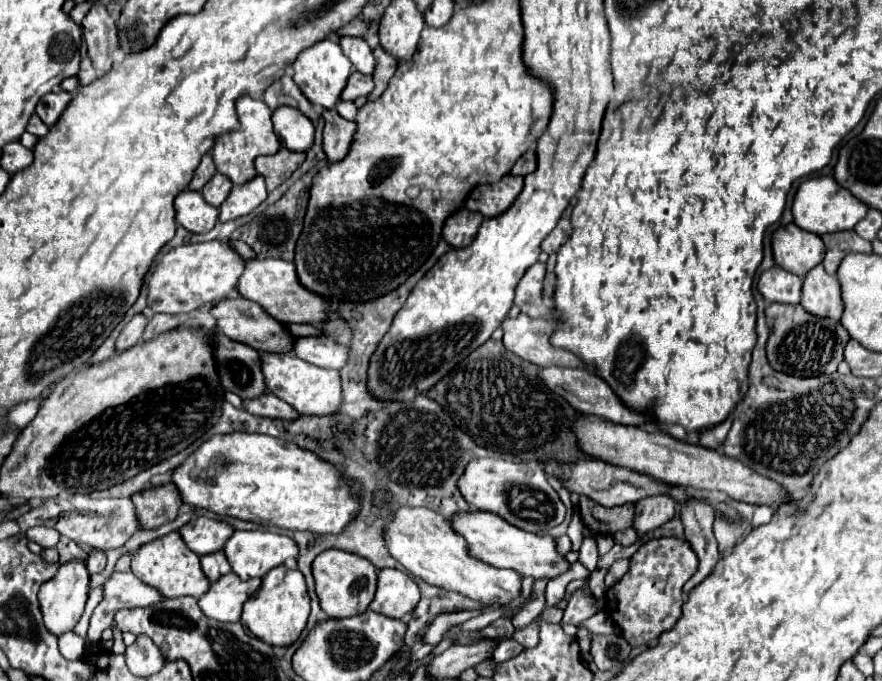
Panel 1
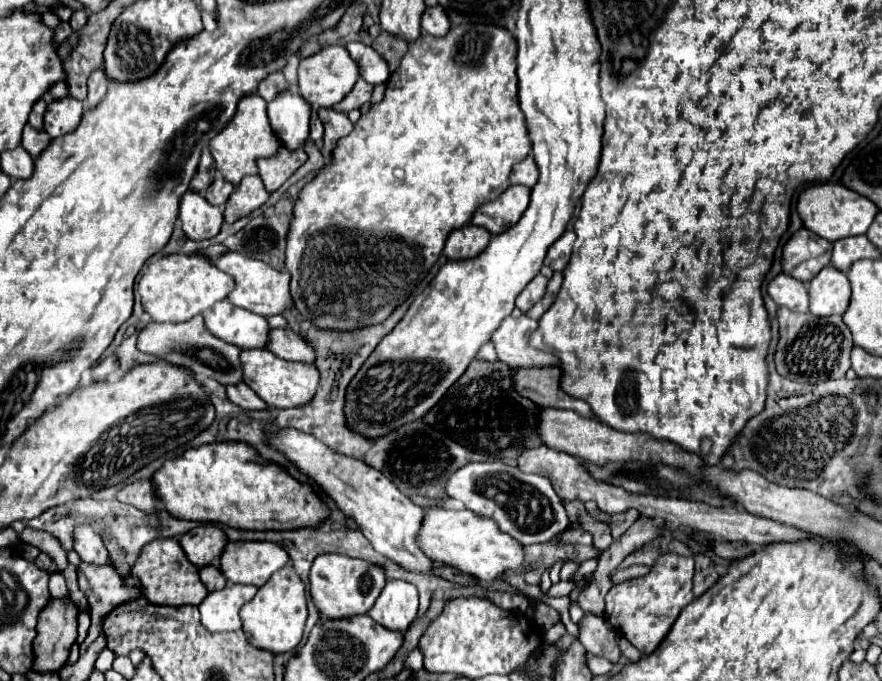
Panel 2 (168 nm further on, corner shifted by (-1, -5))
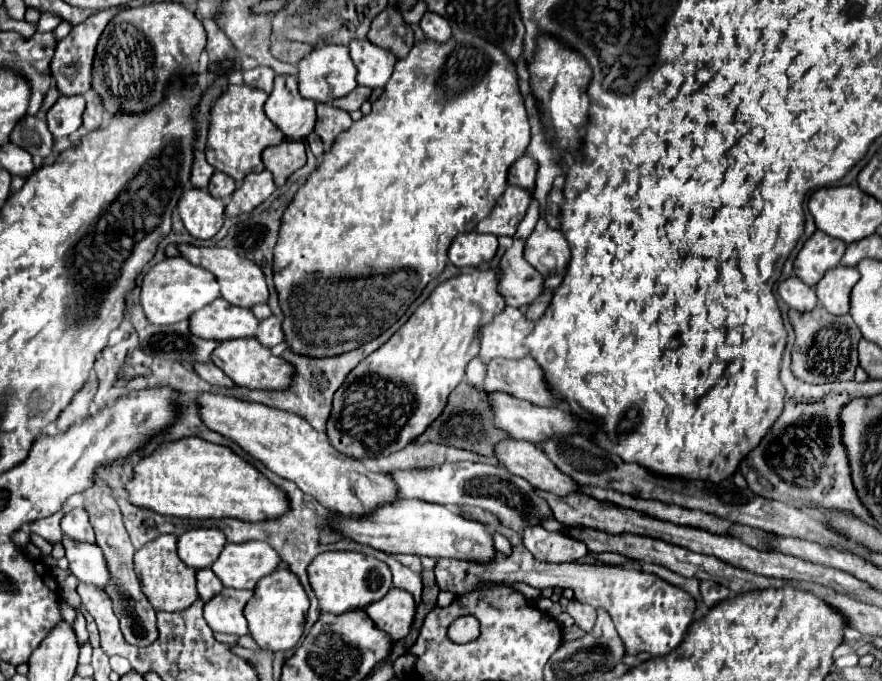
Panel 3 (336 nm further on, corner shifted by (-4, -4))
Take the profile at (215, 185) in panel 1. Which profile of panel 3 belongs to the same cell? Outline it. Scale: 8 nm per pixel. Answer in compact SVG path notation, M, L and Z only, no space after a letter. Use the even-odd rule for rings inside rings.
M214 172L212 178L210 178L210 184L208 184L208 192L214 196L214 198L226 198L230 196L232 192L236 190L236 182L224 174L224 172Z

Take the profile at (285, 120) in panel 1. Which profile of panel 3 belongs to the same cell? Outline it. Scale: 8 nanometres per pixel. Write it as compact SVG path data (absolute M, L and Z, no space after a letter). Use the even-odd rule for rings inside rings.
M276 76L274 90L264 104L264 112L286 138L304 140L314 130L314 106L316 102L300 96L296 76Z

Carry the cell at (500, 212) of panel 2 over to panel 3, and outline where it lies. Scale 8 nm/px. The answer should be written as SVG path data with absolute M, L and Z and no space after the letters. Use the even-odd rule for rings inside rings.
M508 186L504 194L498 198L498 204L490 212L488 218L484 218L478 224L478 232L490 232L496 236L512 236L516 234L516 226L520 224L520 218L524 218L530 202L530 192L520 186Z

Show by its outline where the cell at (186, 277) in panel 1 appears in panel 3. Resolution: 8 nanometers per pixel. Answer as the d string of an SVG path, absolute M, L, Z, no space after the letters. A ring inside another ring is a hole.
M180 256L164 258L162 262L154 264L142 278L140 304L144 308L148 322L152 322L156 326L166 326L166 324L188 320L192 312L214 302L216 298L220 298L220 286L216 282L216 278L212 278L212 274L208 270L190 264L188 260L184 260Z

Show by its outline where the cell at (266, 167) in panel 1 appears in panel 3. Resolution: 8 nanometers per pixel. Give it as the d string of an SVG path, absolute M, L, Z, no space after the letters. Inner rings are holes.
M282 140L262 152L262 162L268 170L272 170L276 186L284 186L288 176L306 164L306 148L302 142Z

